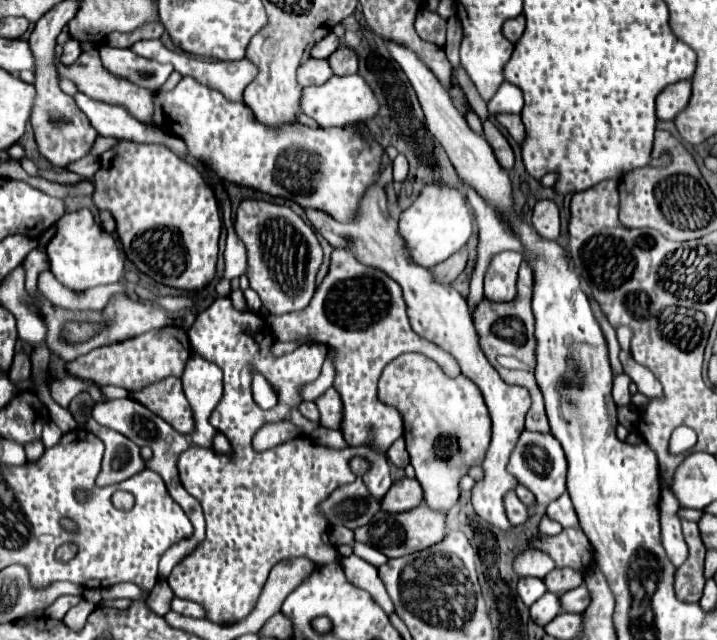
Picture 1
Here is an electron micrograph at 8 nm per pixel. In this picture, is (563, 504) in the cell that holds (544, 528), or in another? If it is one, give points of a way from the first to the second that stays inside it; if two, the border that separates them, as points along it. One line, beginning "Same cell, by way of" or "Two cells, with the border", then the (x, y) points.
Two cells, with the border (545, 511), (553, 520), (559, 522), (559, 524), (561, 524), (563, 528)

